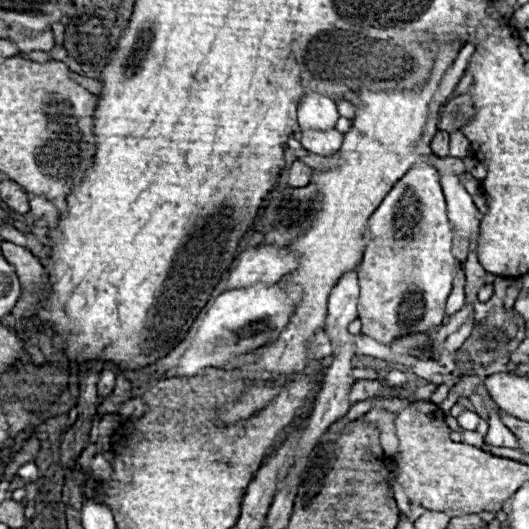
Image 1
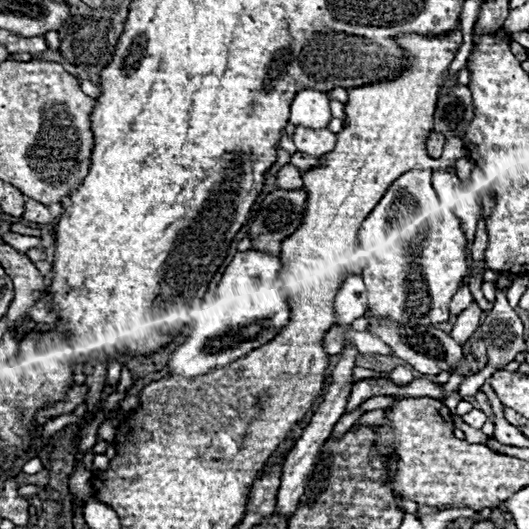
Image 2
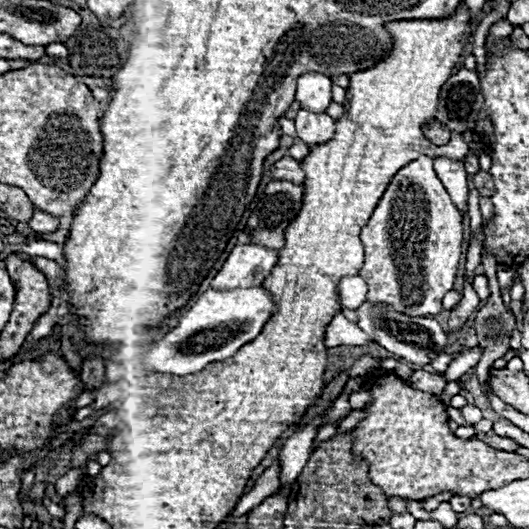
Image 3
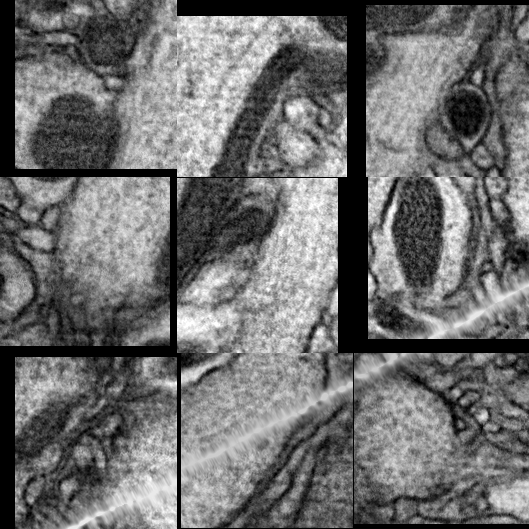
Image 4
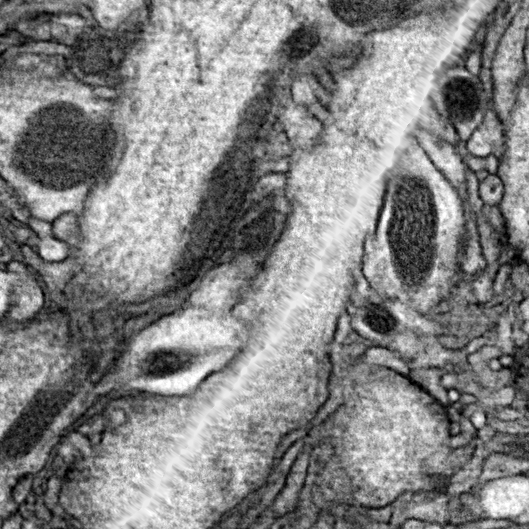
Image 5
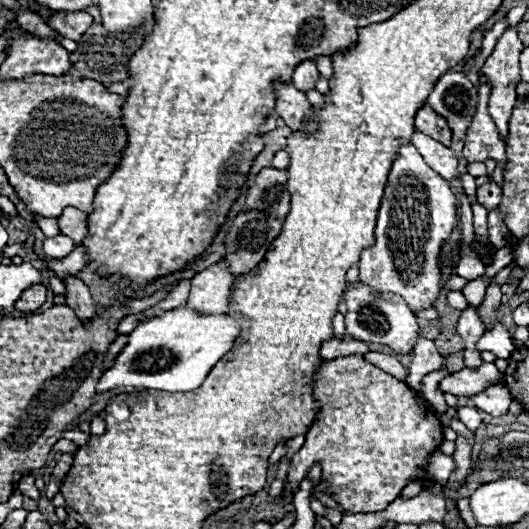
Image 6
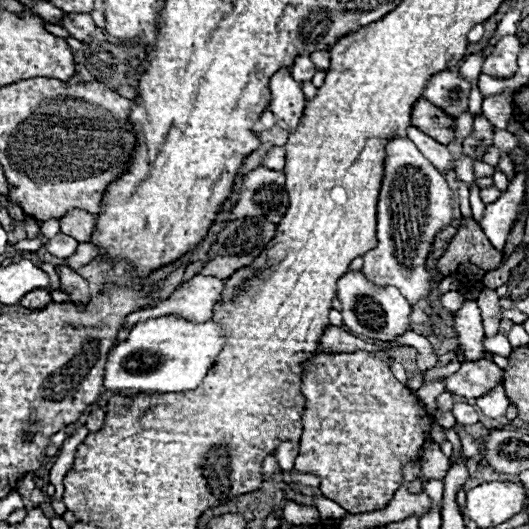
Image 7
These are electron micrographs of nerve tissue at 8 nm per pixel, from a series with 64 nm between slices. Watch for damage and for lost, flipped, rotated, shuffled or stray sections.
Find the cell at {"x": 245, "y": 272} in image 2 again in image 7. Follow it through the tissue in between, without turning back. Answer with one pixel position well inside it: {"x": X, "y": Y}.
{"x": 194, "y": 301}

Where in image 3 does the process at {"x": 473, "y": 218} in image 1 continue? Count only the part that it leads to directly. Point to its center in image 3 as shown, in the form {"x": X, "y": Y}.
{"x": 453, "y": 174}

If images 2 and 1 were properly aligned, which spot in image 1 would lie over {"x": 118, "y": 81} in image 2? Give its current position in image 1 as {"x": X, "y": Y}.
{"x": 123, "y": 79}

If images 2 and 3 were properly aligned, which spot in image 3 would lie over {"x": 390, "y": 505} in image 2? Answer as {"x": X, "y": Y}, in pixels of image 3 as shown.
{"x": 385, "y": 499}

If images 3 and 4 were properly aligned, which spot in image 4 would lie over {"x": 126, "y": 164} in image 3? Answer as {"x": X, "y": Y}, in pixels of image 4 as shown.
{"x": 133, "y": 151}

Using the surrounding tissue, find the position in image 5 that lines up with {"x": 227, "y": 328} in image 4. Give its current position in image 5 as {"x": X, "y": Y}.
{"x": 245, "y": 329}

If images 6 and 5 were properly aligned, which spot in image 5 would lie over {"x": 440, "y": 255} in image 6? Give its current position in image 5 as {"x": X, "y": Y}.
{"x": 443, "y": 250}

